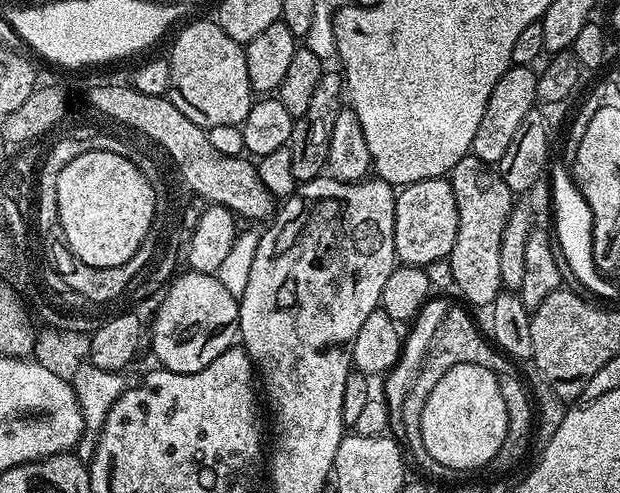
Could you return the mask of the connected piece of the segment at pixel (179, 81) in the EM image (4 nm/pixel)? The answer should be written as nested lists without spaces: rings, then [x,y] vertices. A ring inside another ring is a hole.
[[[215,20],[194,21],[176,37],[172,53],[167,54],[170,67],[170,83],[167,98],[190,121],[203,127],[244,124],[254,100],[250,75],[246,75],[244,45],[230,39]]]

